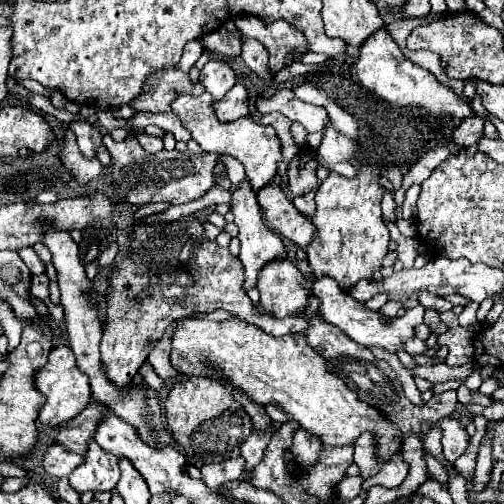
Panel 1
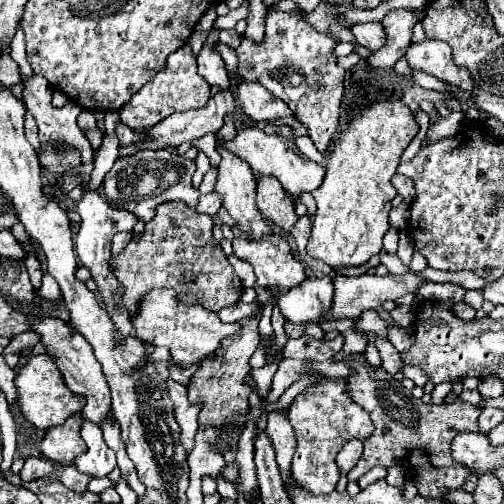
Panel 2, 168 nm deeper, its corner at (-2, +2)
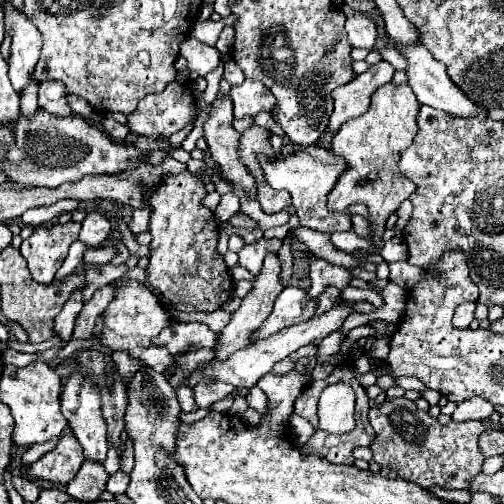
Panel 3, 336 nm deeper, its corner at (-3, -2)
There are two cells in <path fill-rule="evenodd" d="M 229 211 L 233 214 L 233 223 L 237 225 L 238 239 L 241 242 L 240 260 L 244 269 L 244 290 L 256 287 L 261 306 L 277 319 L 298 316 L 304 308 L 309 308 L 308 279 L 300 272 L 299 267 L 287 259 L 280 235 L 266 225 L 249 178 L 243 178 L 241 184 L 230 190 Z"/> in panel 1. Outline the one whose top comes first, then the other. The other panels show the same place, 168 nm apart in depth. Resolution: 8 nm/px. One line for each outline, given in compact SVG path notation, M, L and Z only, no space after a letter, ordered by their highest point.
M243 178L241 184L230 190L229 211L233 214L233 223L237 225L238 229L238 239L241 242L240 260L244 269L244 290L248 291L256 287L258 275L262 268L272 261L285 258L286 250L280 235L266 225L249 178Z
M287 257L262 268L256 289L261 306L277 319L298 316L304 308L309 308L308 279Z

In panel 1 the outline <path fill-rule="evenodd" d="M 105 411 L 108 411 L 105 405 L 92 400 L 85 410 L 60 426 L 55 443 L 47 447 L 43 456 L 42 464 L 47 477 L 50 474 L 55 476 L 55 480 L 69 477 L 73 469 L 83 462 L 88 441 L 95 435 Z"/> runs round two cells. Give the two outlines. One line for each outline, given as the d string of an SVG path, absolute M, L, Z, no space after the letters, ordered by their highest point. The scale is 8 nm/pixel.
M92 400L85 410L60 426L55 443L63 446L67 452L84 456L87 453L88 441L95 435L95 430L105 411L108 411L105 405Z
M59 443L51 444L43 456L43 468L47 477L55 476L58 480L63 477L69 477L74 468L77 468L83 462L84 456L67 452Z

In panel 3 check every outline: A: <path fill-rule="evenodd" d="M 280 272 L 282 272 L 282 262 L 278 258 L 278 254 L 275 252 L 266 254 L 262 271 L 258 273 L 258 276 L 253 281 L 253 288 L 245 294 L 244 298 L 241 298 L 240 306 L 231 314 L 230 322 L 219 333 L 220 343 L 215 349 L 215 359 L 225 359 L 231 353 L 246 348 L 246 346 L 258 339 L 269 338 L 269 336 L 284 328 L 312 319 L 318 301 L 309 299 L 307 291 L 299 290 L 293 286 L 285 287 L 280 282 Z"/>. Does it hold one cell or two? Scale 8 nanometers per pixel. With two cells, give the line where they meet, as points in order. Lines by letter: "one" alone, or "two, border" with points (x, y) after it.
A: two, border (285, 287), (273, 301), (270, 313), (262, 324), (249, 334), (251, 342)

